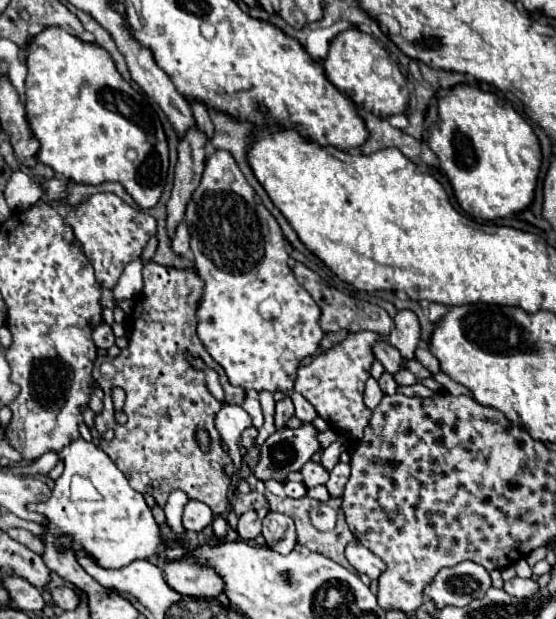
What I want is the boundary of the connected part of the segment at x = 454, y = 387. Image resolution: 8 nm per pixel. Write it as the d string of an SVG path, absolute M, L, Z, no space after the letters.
M437 373L437 375L433 375L451 395L471 395L473 397L473 393L467 389L467 387L463 387L463 385L459 385L459 383L455 383L449 375L445 375L445 373Z

